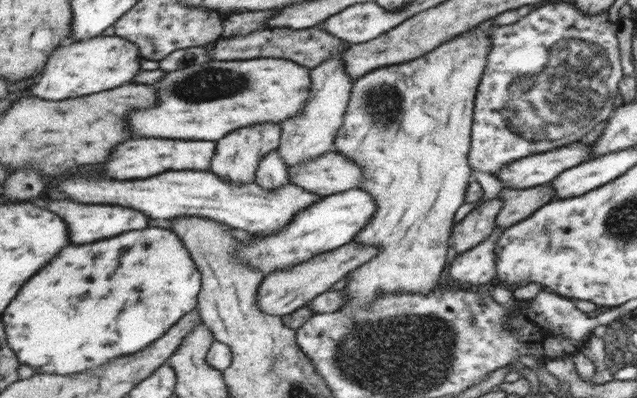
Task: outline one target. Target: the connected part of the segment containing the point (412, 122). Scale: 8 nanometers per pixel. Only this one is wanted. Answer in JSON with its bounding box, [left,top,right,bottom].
[333,20,495,315]

